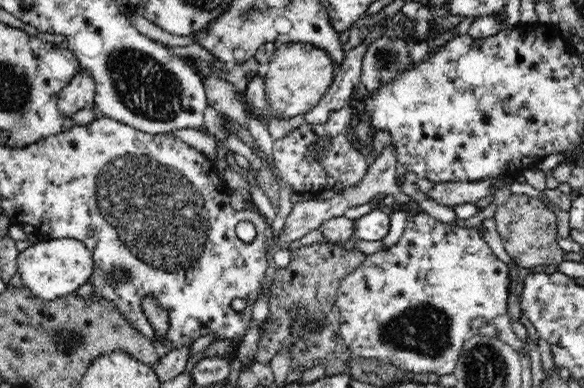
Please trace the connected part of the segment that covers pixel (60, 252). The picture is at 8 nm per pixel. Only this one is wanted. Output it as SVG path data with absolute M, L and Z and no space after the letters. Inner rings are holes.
M74 238L43 239L37 244L31 244L17 255L17 271L23 285L35 296L52 301L76 292L89 281L94 271L94 258L86 245Z

